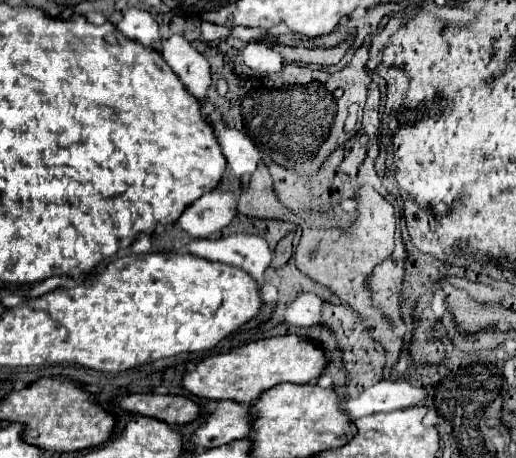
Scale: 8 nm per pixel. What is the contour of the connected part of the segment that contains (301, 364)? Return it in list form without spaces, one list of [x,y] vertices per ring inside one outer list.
[[[284,335],[284,337],[260,339],[244,347],[232,349],[230,353],[204,357],[194,371],[184,375],[182,387],[196,397],[206,397],[216,401],[234,399],[240,403],[254,403],[260,399],[264,391],[276,387],[278,383],[286,383],[286,381],[310,383],[312,379],[318,379],[326,367],[328,367],[326,351],[320,345],[302,339],[298,335]]]

